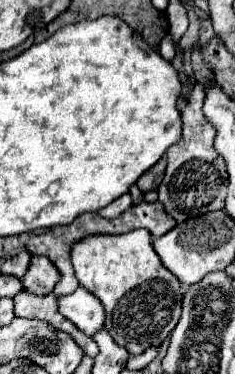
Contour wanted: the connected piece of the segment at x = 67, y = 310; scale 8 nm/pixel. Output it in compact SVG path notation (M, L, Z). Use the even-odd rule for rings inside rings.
M82 287L66 297L58 297L58 311L88 337L100 331L104 325L102 303Z

